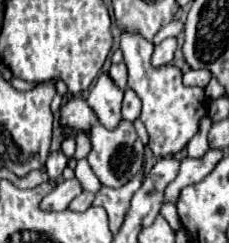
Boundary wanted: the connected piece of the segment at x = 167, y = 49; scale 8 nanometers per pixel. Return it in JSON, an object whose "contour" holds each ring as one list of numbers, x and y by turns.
{"contour":[[164,39,160,45,154,47,154,55,152,55,152,67,164,67,174,59,174,51,176,51,176,39]]}

